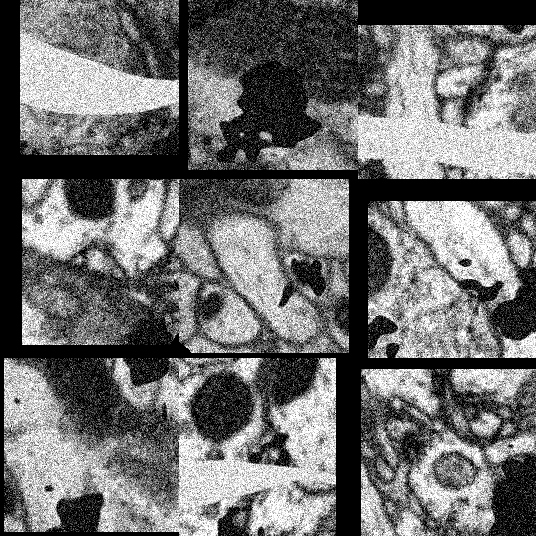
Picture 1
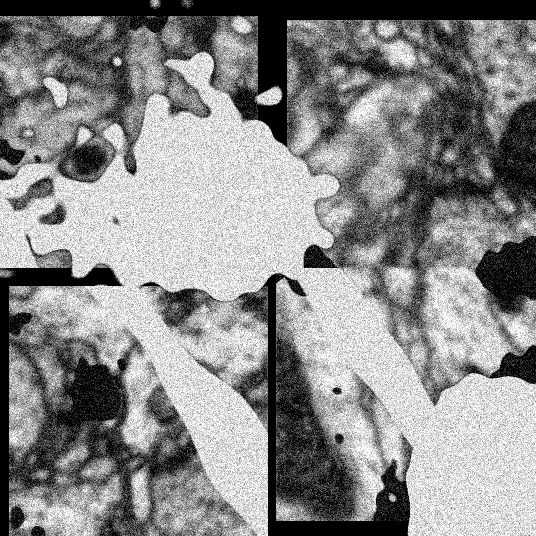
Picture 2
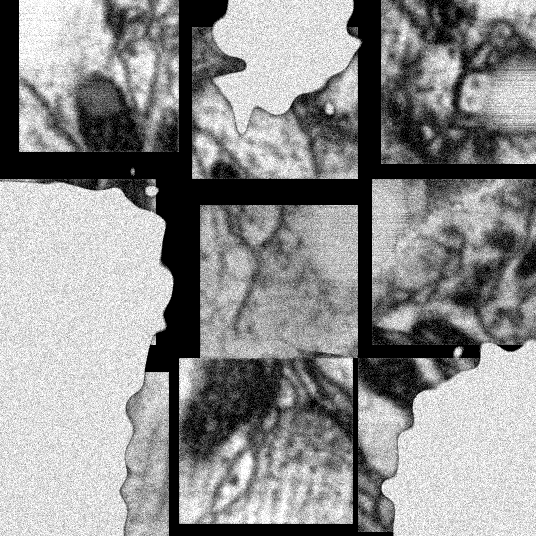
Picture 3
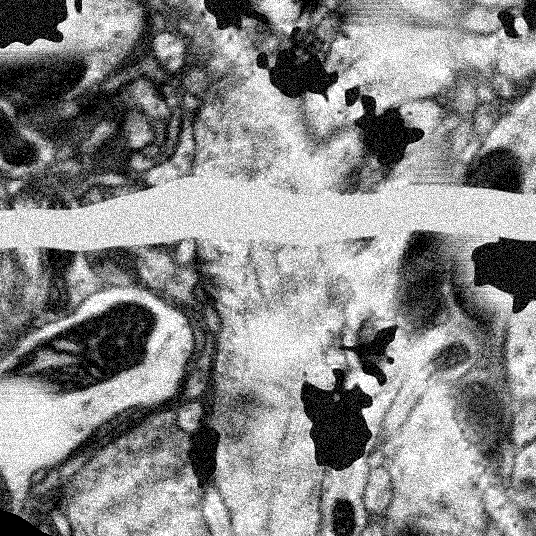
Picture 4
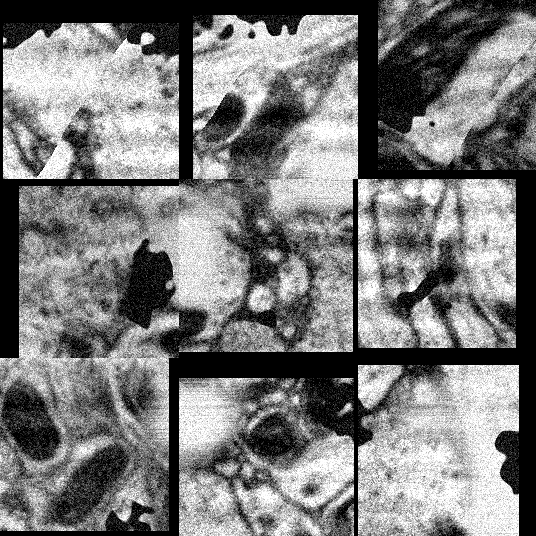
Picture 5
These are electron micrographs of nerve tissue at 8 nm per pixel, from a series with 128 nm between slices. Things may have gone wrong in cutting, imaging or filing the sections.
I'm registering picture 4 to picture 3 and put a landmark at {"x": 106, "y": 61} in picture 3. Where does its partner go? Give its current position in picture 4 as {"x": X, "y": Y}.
{"x": 512, "y": 122}

